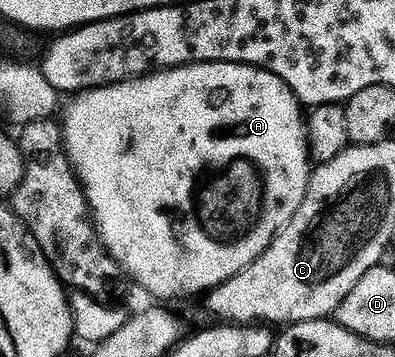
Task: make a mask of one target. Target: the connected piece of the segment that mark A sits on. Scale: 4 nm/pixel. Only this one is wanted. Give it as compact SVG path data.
M196 63L170 71L155 71L141 79L129 79L126 83L110 87L82 91L72 96L68 103L63 120L65 151L85 191L96 232L120 270L125 275L129 274L143 290L150 291L157 298L154 300L185 299L188 295L201 297L236 274L243 273L272 245L277 235L281 234L283 225L290 223L299 205L303 205L311 174L307 115L293 90L282 79L275 77L275 73L242 63Z

